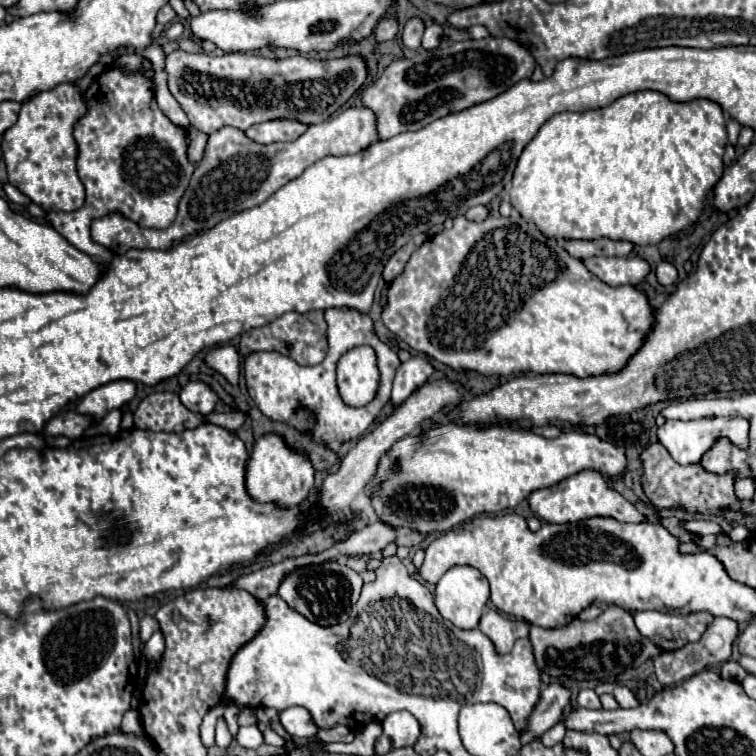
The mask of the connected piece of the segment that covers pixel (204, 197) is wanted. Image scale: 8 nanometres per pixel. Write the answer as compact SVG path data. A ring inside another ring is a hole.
M362 106L348 108L322 124L314 124L300 138L286 144L276 142L272 146L256 146L256 142L248 142L248 138L244 138L242 130L230 126L220 128L214 134L210 134L204 158L192 174L190 186L180 200L180 210L172 226L164 230L142 228L138 224L128 222L118 212L112 212L104 218L98 218L92 224L92 240L96 244L106 246L112 254L124 254L134 248L170 250L176 242L182 242L194 232L198 234L202 230L208 230L236 212L258 206L280 186L298 178L310 164L322 160L324 156L358 154L372 142L376 142L376 116L372 114L372 110L364 110ZM246 178L248 178L248 190L246 190ZM236 200L238 200L238 210L236 210ZM226 208L228 208L228 216L226 216Z

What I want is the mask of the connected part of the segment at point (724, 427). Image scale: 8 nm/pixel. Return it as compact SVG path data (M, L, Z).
M706 416L698 420L666 420L662 428L658 428L658 440L666 446L670 456L678 464L696 464L702 460L702 456L718 444L722 438L728 438L732 446L740 450L748 450L750 446L750 422L744 418L728 418L728 416Z

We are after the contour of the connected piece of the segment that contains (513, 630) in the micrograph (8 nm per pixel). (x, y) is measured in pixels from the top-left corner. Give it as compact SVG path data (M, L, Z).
M492 608L482 614L478 628L494 642L494 646L496 646L496 650L500 650L500 654L506 654L508 650L512 650L516 640L528 636L528 624L506 618Z

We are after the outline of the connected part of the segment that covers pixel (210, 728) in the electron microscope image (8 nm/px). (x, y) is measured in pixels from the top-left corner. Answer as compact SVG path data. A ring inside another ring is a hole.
M218 704L218 706L211 708L210 712L204 716L204 722L202 722L200 726L200 736L202 744L204 744L206 748L215 745L216 718L222 716L222 712L224 712L224 706Z

